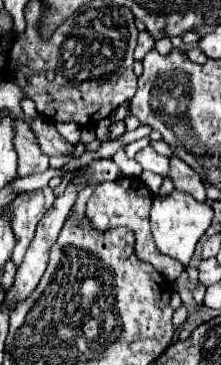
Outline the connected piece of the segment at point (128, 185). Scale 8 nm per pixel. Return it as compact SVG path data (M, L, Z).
M124 176L124 178L112 180L112 182L102 182L96 188L96 192L92 194L92 198L88 200L86 216L90 218L92 228L102 230L102 232L118 228L118 226L124 226L124 228L132 230L134 236L136 236L134 252L138 254L138 258L144 260L144 262L150 262L168 280L176 280L184 272L184 266L178 260L174 260L174 258L170 258L166 254L160 254L160 250L154 246L154 238L150 234L150 224L148 224L150 206L152 206L152 192L148 190L148 186L138 176L136 178L126 178Z

